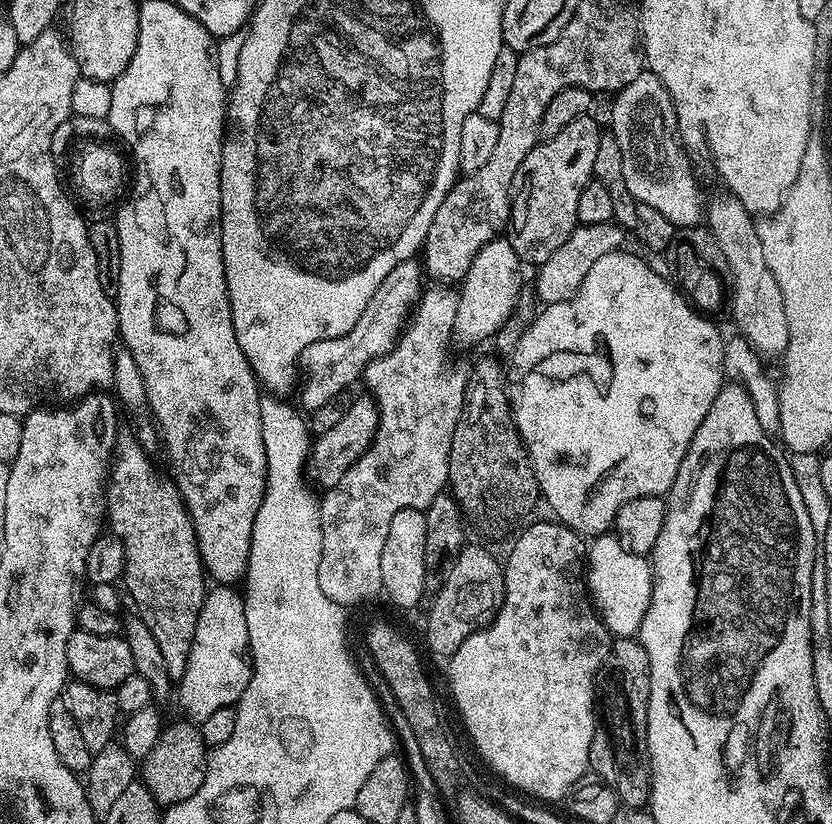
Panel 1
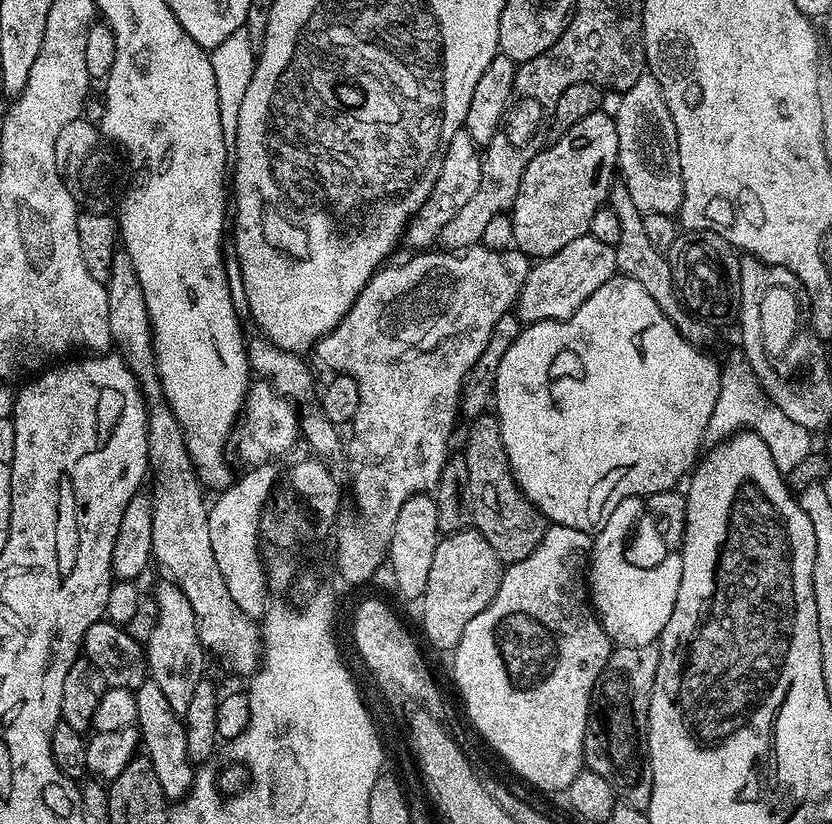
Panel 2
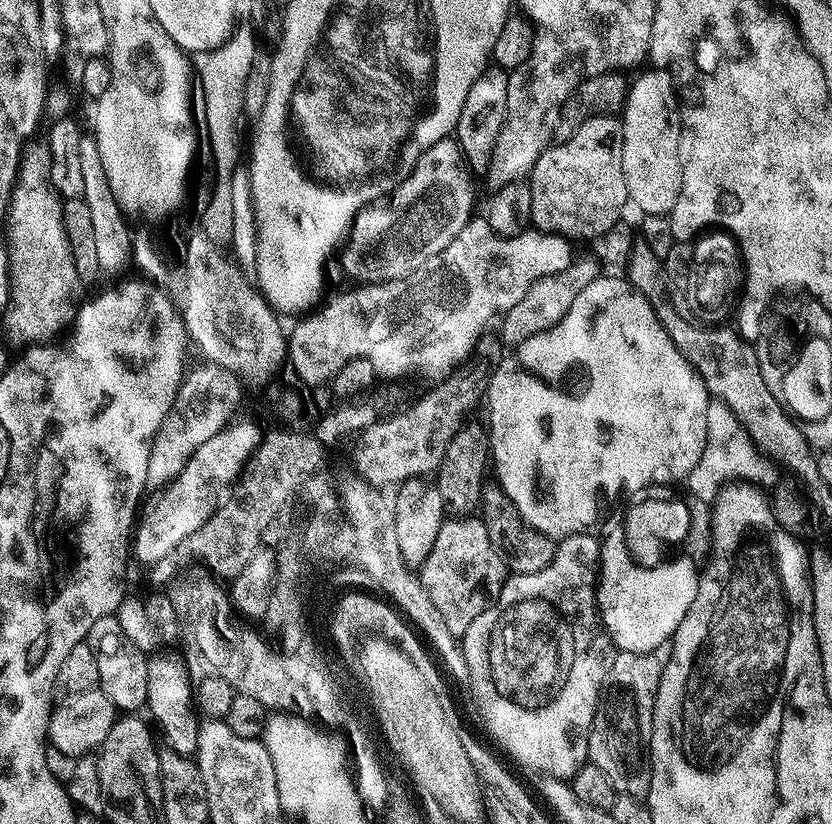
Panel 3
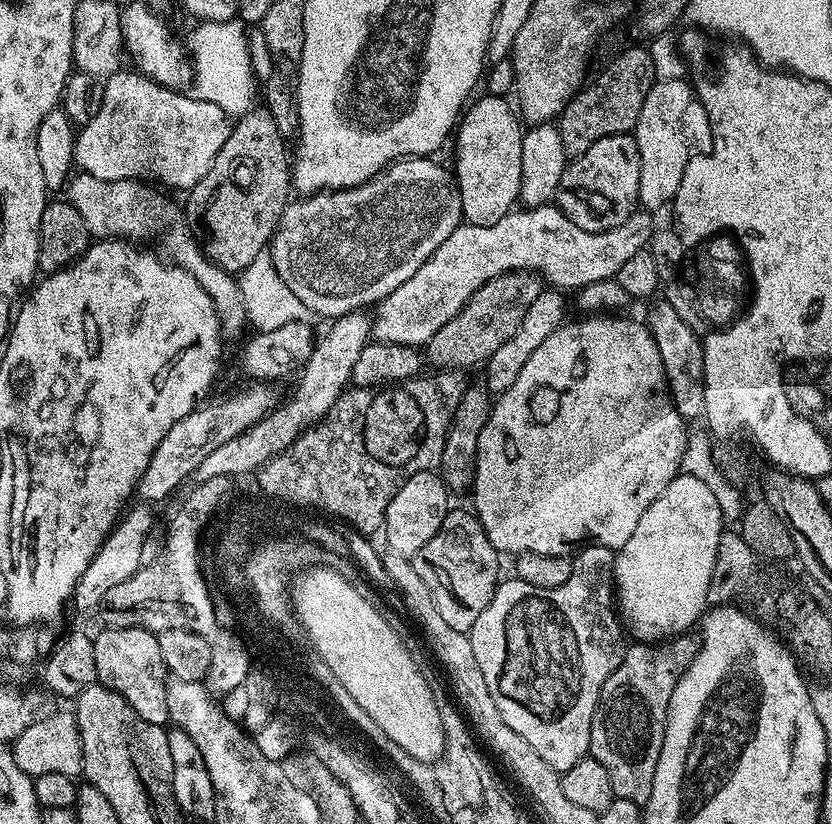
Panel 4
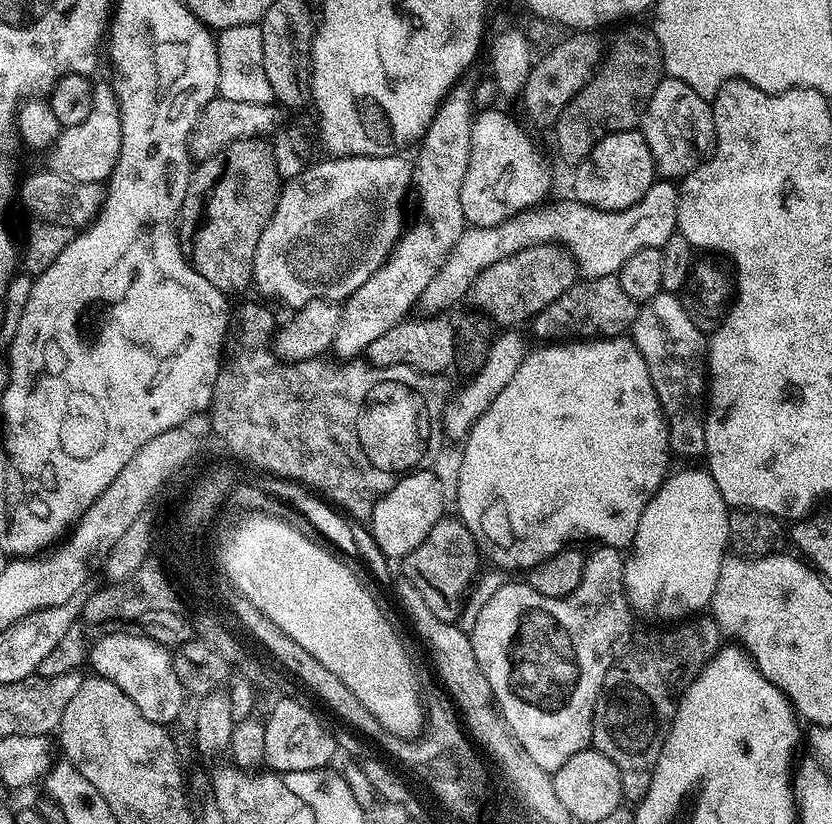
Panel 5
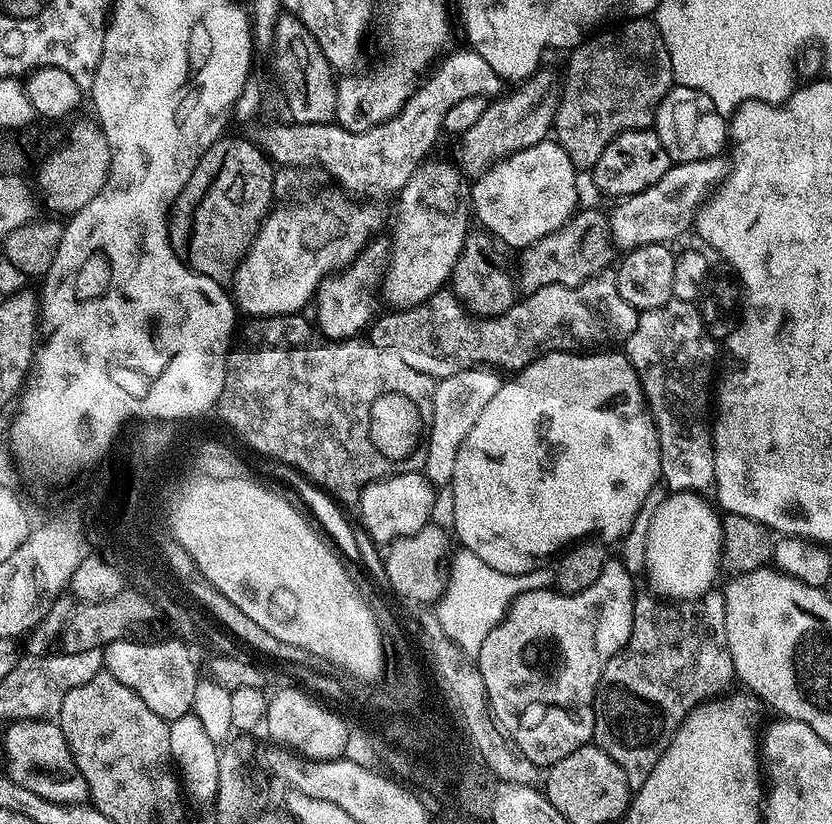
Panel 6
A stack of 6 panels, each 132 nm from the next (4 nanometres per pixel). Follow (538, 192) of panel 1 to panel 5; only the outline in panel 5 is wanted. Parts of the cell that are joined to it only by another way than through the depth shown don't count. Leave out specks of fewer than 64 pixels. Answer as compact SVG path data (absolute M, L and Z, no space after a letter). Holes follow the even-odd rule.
M640 130L615 132L602 138L589 156L581 164L575 165L574 172L575 199L603 212L617 212L634 206L658 179L654 154Z

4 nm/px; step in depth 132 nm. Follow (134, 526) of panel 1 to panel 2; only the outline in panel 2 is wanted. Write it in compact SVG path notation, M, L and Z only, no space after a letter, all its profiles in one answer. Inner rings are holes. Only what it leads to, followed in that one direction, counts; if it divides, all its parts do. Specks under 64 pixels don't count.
M163 583L154 592L154 599L158 602L158 622L154 624L154 630L146 642L146 659L150 679L158 682L166 702L170 702L170 706L174 706L174 710L182 714L186 706L190 706L198 682L205 679L206 650L200 644L194 610L190 610L186 594L182 594L180 587L174 583Z

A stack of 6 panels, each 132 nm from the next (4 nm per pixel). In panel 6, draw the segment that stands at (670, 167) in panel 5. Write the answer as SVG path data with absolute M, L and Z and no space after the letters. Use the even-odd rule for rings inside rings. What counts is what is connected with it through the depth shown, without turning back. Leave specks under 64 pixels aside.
M673 86L666 94L664 101L658 106L654 131L656 137L662 142L662 146L666 146L668 156L678 164L709 160L712 156L719 156L725 151L724 143L727 145L730 140L729 121L714 106L714 102L710 102L710 98L706 98L706 94L702 94L702 90L679 86Z

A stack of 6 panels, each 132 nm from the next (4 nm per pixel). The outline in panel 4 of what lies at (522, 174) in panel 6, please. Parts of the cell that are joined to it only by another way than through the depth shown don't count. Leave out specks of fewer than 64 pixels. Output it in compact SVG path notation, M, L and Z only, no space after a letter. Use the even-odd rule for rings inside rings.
M487 94L481 96L481 100L473 99L471 103L467 105L466 111L459 119L458 129L454 134L454 144L456 140L456 168L454 167L454 179L456 181L456 187L460 190L460 201L462 202L464 220L474 226L490 226L494 222L498 222L498 218L506 218L508 213L517 207L520 199L520 187L522 186L522 138L524 137L525 129L523 127L520 128L522 120L518 115L517 109L513 107L511 103L508 105L507 103L509 101L505 99L505 97L490 96Z

